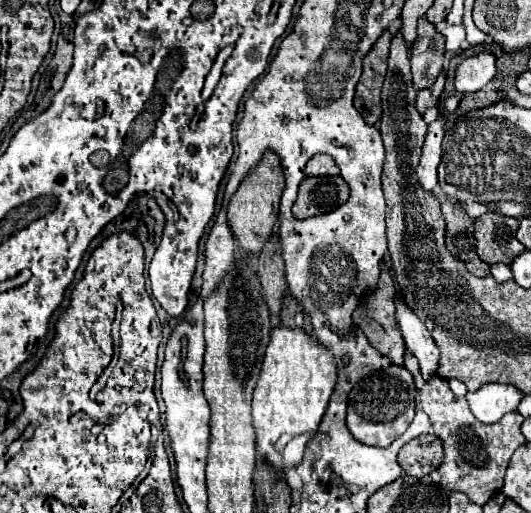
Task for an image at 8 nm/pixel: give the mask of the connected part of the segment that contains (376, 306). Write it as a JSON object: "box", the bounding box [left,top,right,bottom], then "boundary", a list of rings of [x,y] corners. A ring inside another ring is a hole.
{"box":[354,261,406,365],"boundary":[[[382,261],[378,285],[376,285],[376,289],[364,293],[360,305],[358,305],[356,311],[354,311],[354,323],[364,331],[364,335],[368,337],[368,341],[370,341],[382,355],[388,355],[392,363],[402,365],[402,363],[404,363],[404,349],[406,349],[406,345],[404,345],[404,339],[402,339],[400,329],[398,329],[394,299],[396,299],[396,285],[394,285],[394,281],[392,281],[390,267]]]}

